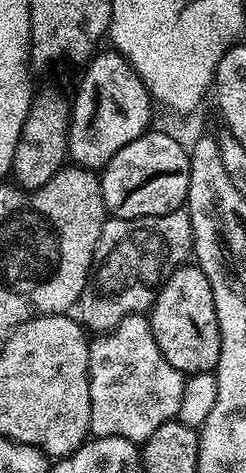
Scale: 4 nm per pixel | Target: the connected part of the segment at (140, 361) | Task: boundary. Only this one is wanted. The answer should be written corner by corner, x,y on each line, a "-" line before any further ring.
144,315
123,319
114,331
93,338
88,345
90,425
96,437
126,437
143,445
158,425
177,418
186,377
158,349
152,324

